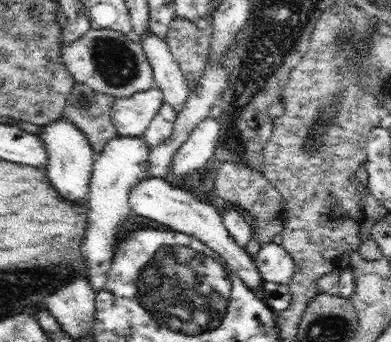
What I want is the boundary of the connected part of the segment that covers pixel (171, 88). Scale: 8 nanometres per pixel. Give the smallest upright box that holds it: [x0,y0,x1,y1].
[139,30,190,114]

